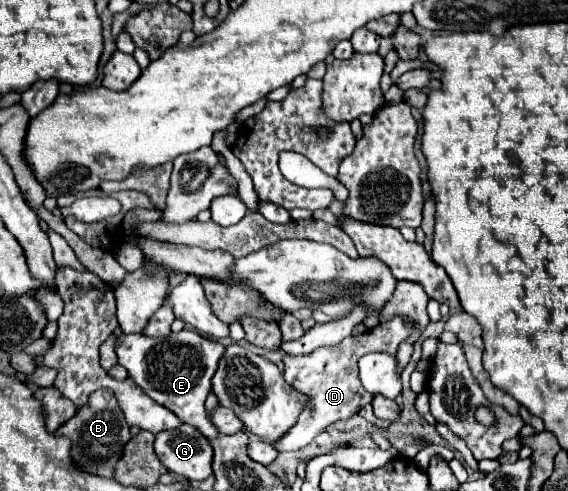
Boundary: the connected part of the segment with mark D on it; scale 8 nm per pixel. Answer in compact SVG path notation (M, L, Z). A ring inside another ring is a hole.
M397 315L397 317L393 317L393 319L385 321L385 323L379 323L379 325L371 327L371 329L367 329L365 333L361 333L361 335L357 335L357 337L345 337L345 339L343 339L341 343L337 343L337 345L319 347L319 349L315 349L311 355L305 355L305 357L291 357L291 355L285 355L285 375L283 375L283 377L285 377L285 381L287 381L291 387L299 389L299 393L303 393L303 395L307 397L307 401L305 401L303 413L299 415L299 421L291 427L291 431L289 431L285 437L281 437L281 439L275 443L275 449L277 449L277 451L297 451L297 449L303 449L303 447L305 447L307 443L311 443L327 425L331 425L331 423L335 423L335 421L341 421L341 419L349 419L351 415L359 413L365 405L369 405L371 399L373 399L373 395L371 395L369 391L365 391L365 387L359 383L359 369L357 369L359 357L363 357L365 353L377 351L377 349L395 349L395 353L397 353L399 343L401 343L403 339L407 339L407 337L411 335L411 331L413 331L413 325L407 327L407 325L403 323L403 319Z

